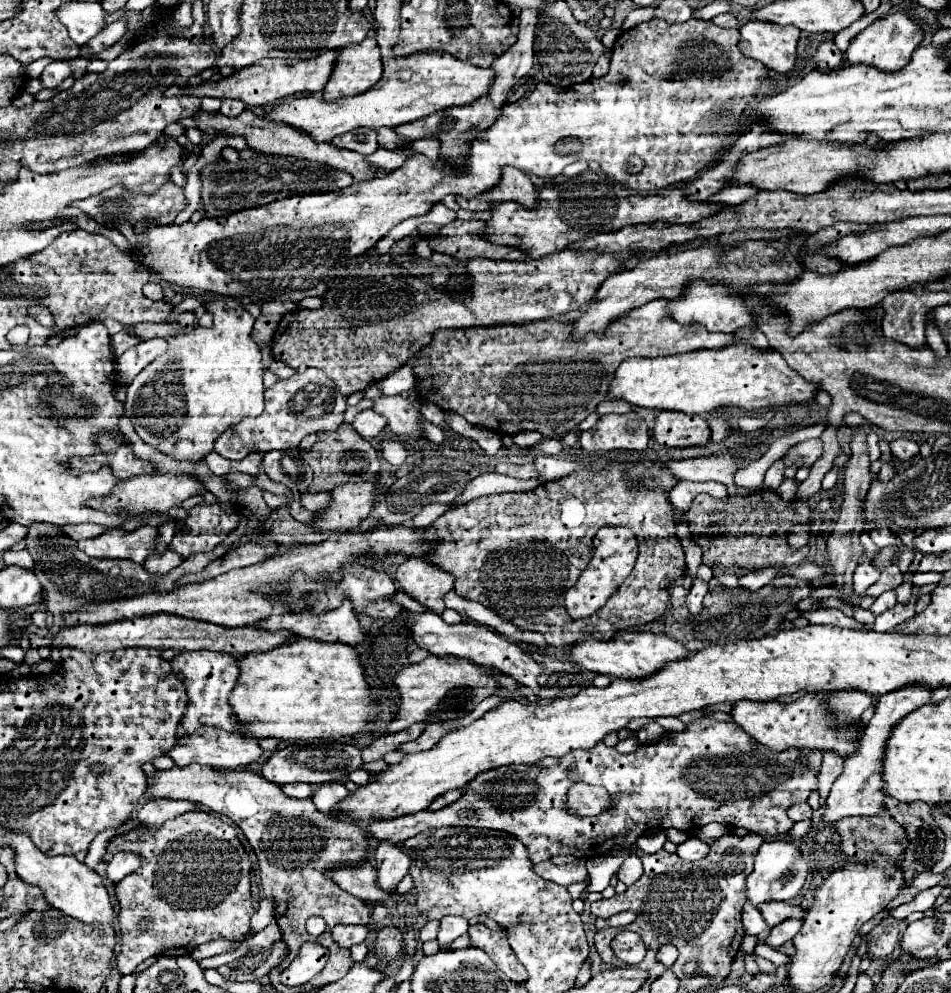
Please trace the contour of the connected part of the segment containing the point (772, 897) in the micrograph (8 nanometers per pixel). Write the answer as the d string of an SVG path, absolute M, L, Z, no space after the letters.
M766 840L756 856L754 870L746 878L746 900L754 906L764 902L780 902L780 900L792 900L800 888L804 886L804 880L808 876L808 864L800 856L798 848L788 840Z

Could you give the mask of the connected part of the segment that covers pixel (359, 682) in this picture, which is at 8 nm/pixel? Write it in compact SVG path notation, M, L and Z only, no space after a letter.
M296 638L284 646L278 646L270 652L252 652L252 654L246 654L240 662L240 678L236 682L236 688L232 690L232 696L230 696L230 704L236 712L236 716L240 718L240 722L246 722L248 726L244 726L242 734L244 736L252 736L252 738L264 738L264 736L272 736L272 738L278 738L278 740L294 740L296 744L312 744L316 740L328 740L328 738L340 738L340 736L352 736L352 734L358 734L366 728L366 724L374 724L380 716L380 700L374 696L374 688L368 684L366 680L366 672L364 672L364 666L362 666L362 660L360 660L360 654L352 648L352 646L346 646L346 644L332 644L332 642L320 642L320 640L308 640L308 638Z

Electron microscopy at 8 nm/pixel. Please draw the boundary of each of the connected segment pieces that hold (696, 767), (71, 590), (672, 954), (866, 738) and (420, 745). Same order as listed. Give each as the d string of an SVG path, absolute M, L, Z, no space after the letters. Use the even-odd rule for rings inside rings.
M700 718L692 724L686 726L684 732L668 732L664 734L658 742L652 742L652 744L640 744L638 750L630 752L630 754L620 754L616 752L616 748L608 748L604 742L596 744L594 748L590 750L576 750L576 752L570 752L568 756L562 756L562 758L544 758L540 760L540 764L510 764L508 768L492 768L492 772L482 772L480 776L476 776L474 780L470 780L468 786L464 786L464 796L460 796L460 800L456 800L456 804L450 804L442 810L424 810L424 812L414 812L410 816L400 816L396 820L374 820L370 826L368 826L368 836L372 838L378 838L378 840L390 840L390 842L404 842L406 838L412 838L424 830L434 830L434 828L440 828L440 826L474 826L474 828L490 828L490 830L502 830L502 832L508 832L512 836L516 836L518 840L522 840L528 848L528 856L534 864L538 862L546 862L550 860L552 856L556 854L572 854L576 858L592 858L592 856L606 856L618 848L626 848L626 846L634 846L638 836L642 836L646 832L646 828L678 828L678 830L692 830L694 826L704 826L704 824L710 824L710 822L718 822L718 824L726 824L726 826L734 826L734 828L746 828L748 832L756 832L764 838L774 838L774 836L780 836L780 834L786 834L790 828L792 828L792 820L788 818L788 808L792 804L798 804L798 802L806 802L808 794L816 788L818 784L818 778L816 778L816 772L814 770L800 770L798 766L798 750L796 748L790 748L790 750L782 750L782 752L774 752L774 750L768 750L766 746L762 746L760 742L756 742L752 736L748 736L736 722L718 722L718 720L710 720L710 718ZM574 782L586 782L586 784L600 784L604 786L610 796L612 796L612 808L608 808L608 812L604 814L598 814L598 816L590 816L590 818L580 818L580 816L572 816L572 814L566 814L566 786L574 784Z
M54 524L30 526L24 542L26 550L34 556L34 574L42 584L44 600L48 612L52 614L49 634L44 640L29 633L29 648L25 657L25 663L29 666L41 661L40 656L37 656L39 648L52 646L52 638L63 626L64 612L74 612L76 608L84 608L88 604L108 604L108 600L122 600L124 596L142 596L148 592L156 592L156 580L162 578L162 574L152 574L132 560L92 560L76 548L78 542L74 538L64 534L62 528Z
M664 944L664 948L660 946L660 950L658 950L658 960L660 960L664 966L670 968L670 964L674 964L676 958L678 958L676 946L672 946L672 944Z
M908 684L908 688L898 688L896 692L888 692L878 698L876 712L872 720L868 722L866 730L862 732L858 740L858 748L852 756L844 760L844 772L836 778L832 784L830 796L826 798L826 808L822 814L824 824L832 824L838 818L844 816L876 816L886 810L884 804L884 792L882 792L882 756L884 756L884 744L890 734L890 728L908 712L920 708L922 704L928 704L932 696L932 688L920 688L920 684Z
M440 722L440 724L428 724L426 730L424 730L416 740L406 742L404 746L400 746L400 750L404 750L406 754L428 750L428 748L432 748L444 734L448 734L450 730L454 730L454 728L450 728L446 722Z

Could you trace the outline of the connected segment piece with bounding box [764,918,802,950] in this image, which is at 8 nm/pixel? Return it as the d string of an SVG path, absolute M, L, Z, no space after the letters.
M796 918L786 920L786 922L782 922L770 930L764 944L768 944L772 950L778 950L782 944L786 944L788 940L794 938L794 934L800 930L800 926L802 926L802 920L796 920Z

